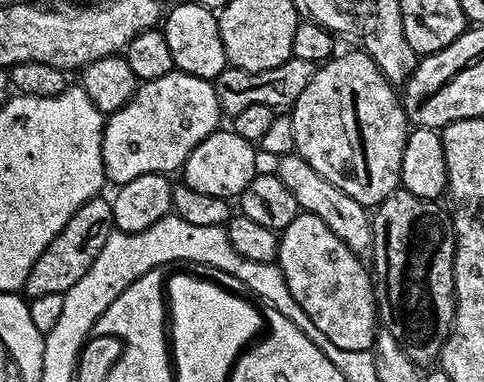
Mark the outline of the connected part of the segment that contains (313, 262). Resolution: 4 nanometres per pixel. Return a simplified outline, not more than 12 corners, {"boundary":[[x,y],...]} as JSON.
{"boundary":[[299,211],[278,268],[299,312],[340,350],[371,351],[376,284]]}

